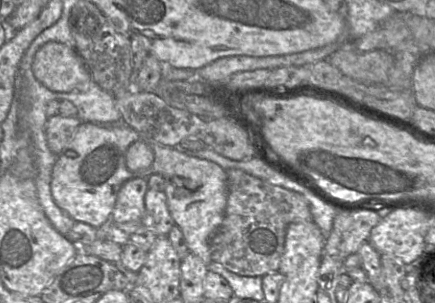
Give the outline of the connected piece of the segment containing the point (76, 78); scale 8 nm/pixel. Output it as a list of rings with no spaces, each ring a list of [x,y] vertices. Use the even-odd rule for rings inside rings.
[[[49,41],[36,52],[32,71],[36,79],[54,92],[87,91],[91,74],[73,45]]]

